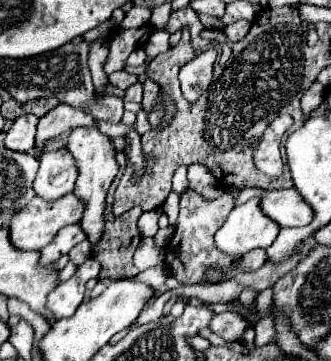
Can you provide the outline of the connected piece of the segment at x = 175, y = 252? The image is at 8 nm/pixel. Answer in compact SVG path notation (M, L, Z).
M185 189L181 193L181 207L179 207L179 219L175 225L175 233L167 245L165 263L173 269L173 277L179 279L185 285L193 285L201 281L205 267L229 267L233 261L227 261L223 253L215 249L213 235L223 225L227 215L231 213L235 201L229 193L223 193L217 199L205 199L193 189Z

